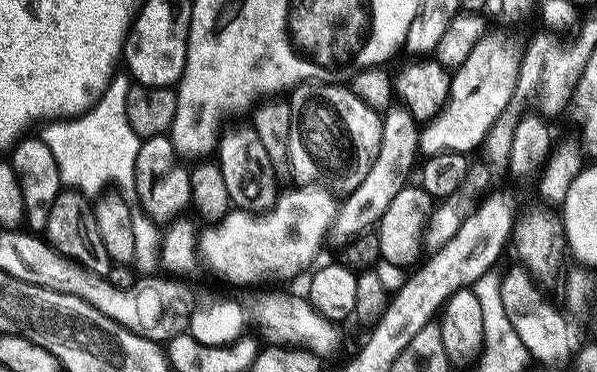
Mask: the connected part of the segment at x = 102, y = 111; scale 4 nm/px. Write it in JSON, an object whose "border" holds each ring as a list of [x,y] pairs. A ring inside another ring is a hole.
{"border":[[[120,74],[113,78],[112,84],[104,90],[94,106],[74,119],[49,122],[43,128],[45,131],[38,135],[46,149],[50,149],[54,155],[61,184],[79,191],[85,197],[94,197],[103,192],[108,181],[117,183],[121,187],[117,188],[124,193],[131,192],[134,185],[134,157],[138,157],[142,139],[126,121],[125,97],[130,79],[127,74]]]}

